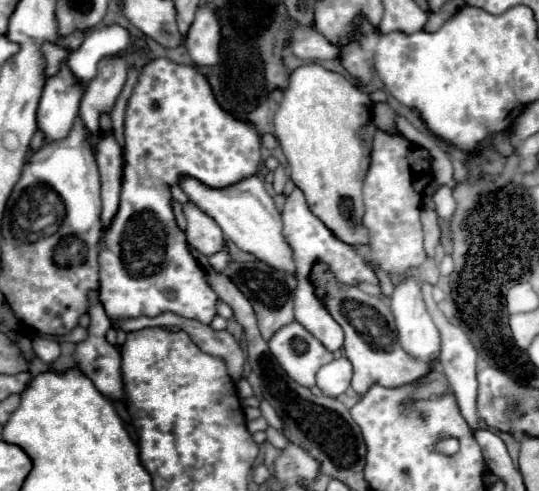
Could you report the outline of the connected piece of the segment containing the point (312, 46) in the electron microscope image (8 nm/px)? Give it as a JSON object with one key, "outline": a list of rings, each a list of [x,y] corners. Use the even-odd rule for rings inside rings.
{"outline":[[[311,29],[303,37],[291,41],[291,51],[301,59],[325,61],[325,59],[337,59],[341,53],[341,45],[331,43],[327,37]]]}

